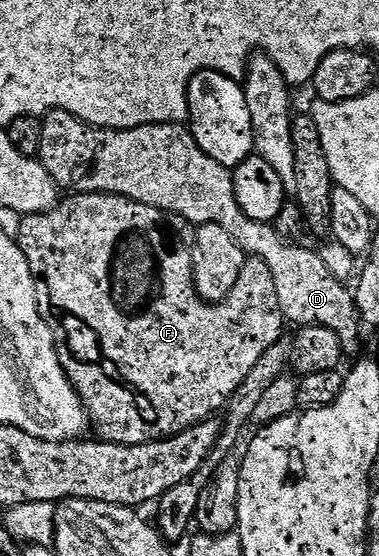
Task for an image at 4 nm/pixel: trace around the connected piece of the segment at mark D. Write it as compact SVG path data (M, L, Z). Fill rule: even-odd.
M51 111L40 120L41 123L41 164L51 173L58 188L73 187L74 192L88 193L101 191L105 195L122 195L131 201L139 201L143 205L151 205L155 209L169 215L178 214L198 225L214 223L227 229L246 256L261 259L271 269L275 277L276 292L279 293L281 312L290 324L297 323L298 328L311 325L323 325L331 329L341 339L346 352L353 353L357 347L357 338L361 335L363 324L357 312L357 301L352 290L349 291L342 280L337 279L324 264L323 257L312 251L308 245L292 242L276 230L273 225L251 221L243 209L239 209L239 201L235 197L235 185L230 168L219 165L195 141L193 132L188 126L180 123L156 123L143 125L126 131L112 131L106 127L93 127L83 123L66 111Z

